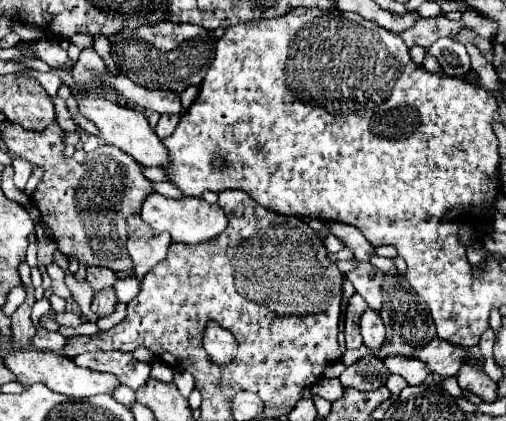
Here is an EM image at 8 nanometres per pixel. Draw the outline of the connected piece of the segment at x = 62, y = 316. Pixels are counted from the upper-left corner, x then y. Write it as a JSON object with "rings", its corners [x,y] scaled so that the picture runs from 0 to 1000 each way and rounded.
{"rings":[[[126,739],[126,743],[111,743],[111,762],[115,772],[130,772],[130,777],[154,777],[162,767],[162,753],[154,743],[142,739]]]}

